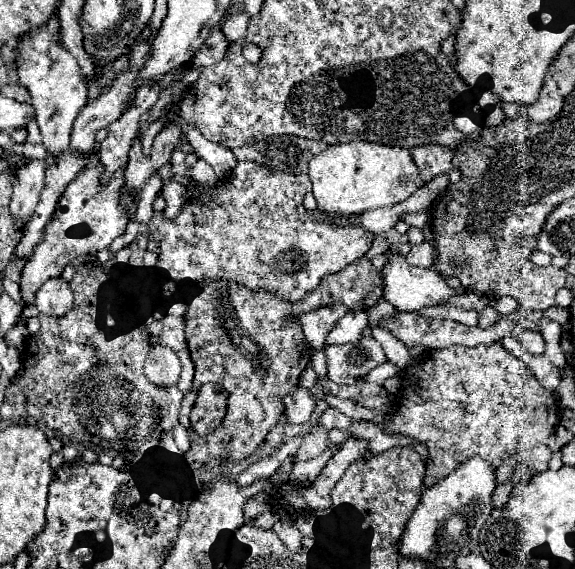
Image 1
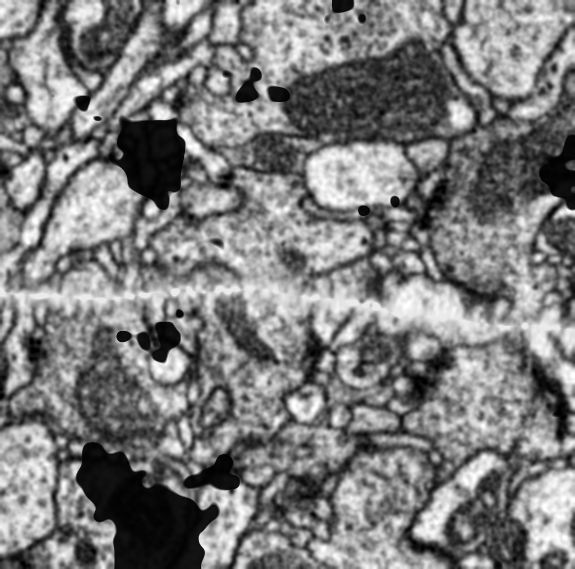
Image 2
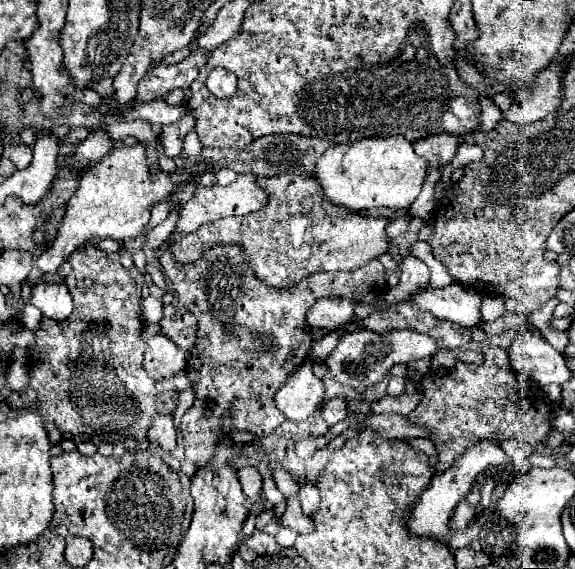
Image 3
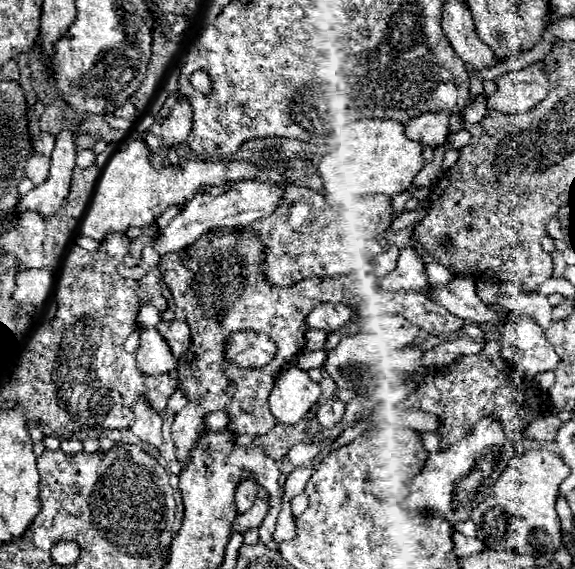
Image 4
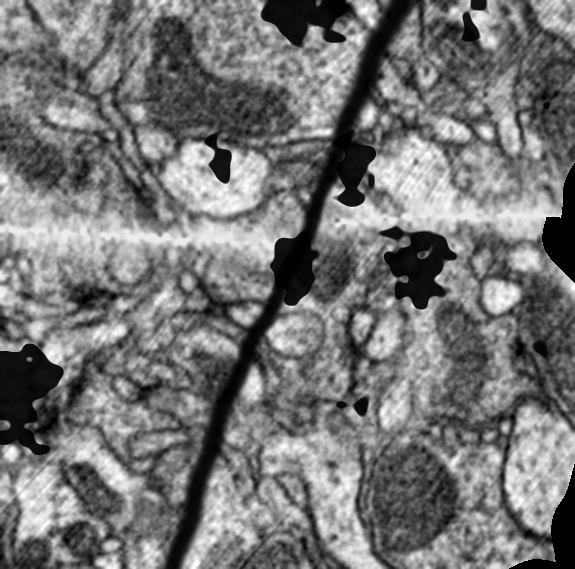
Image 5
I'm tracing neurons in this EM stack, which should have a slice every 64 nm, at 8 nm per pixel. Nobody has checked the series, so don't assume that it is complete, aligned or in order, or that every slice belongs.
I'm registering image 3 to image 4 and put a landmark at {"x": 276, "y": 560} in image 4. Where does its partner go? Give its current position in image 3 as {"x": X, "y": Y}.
{"x": 283, "y": 554}

